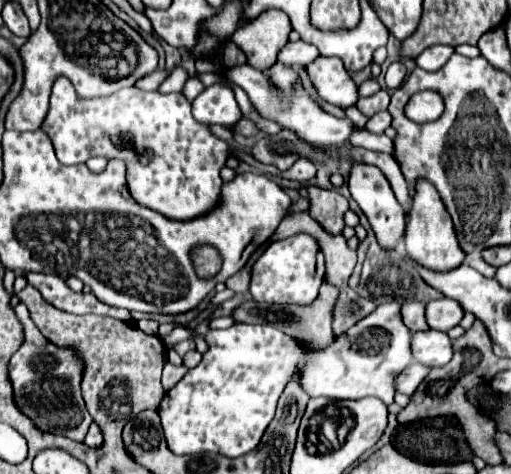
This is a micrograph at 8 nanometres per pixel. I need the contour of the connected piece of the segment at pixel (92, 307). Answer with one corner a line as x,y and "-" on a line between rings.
28,272
26,274
28,283
37,288
44,300
54,307
72,314
102,314
102,316
112,316
118,320
132,320
132,314
128,310
112,308
104,302
100,302
92,292
74,292
68,288
66,280
54,274
42,274
42,272

